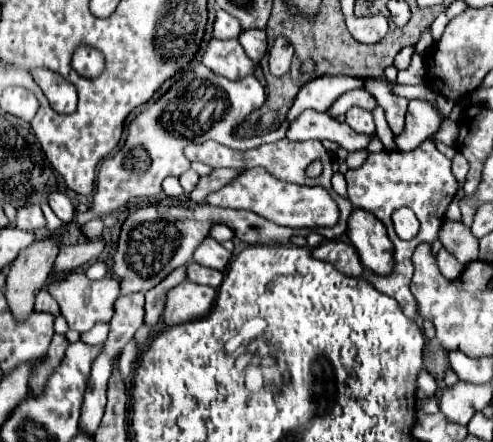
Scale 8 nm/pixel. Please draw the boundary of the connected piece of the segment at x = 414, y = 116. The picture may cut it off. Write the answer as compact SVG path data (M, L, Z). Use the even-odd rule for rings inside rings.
M410 101L406 113L406 129L395 137L399 151L411 151L426 141L432 133L438 131L442 123L442 115L436 105L430 101Z

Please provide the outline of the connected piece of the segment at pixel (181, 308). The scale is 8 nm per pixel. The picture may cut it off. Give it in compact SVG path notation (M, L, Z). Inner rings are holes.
M182 281L170 289L164 305L164 323L168 327L202 319L210 313L216 299L216 289L198 285L192 281Z

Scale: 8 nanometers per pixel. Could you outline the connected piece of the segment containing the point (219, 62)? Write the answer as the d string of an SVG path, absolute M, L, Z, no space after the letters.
M212 39L202 55L202 63L212 69L212 73L222 75L230 81L240 81L242 77L254 75L256 65L246 57L242 45L236 39L218 41Z

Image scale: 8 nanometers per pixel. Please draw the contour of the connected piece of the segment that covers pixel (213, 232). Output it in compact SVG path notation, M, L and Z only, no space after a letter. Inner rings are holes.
M216 223L216 225L212 225L212 229L210 229L208 237L216 239L218 243L224 243L224 241L232 239L232 237L234 237L234 233L232 233L232 229L228 229L226 225L218 225L218 223Z

